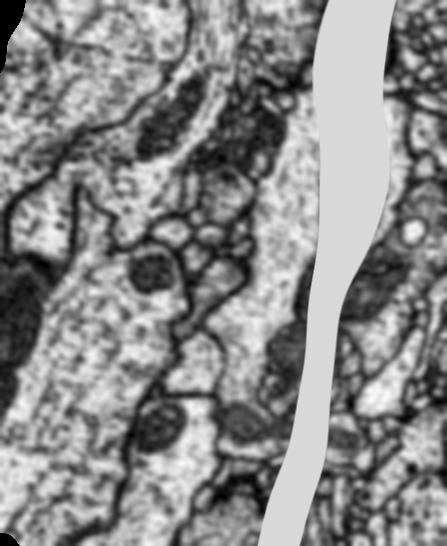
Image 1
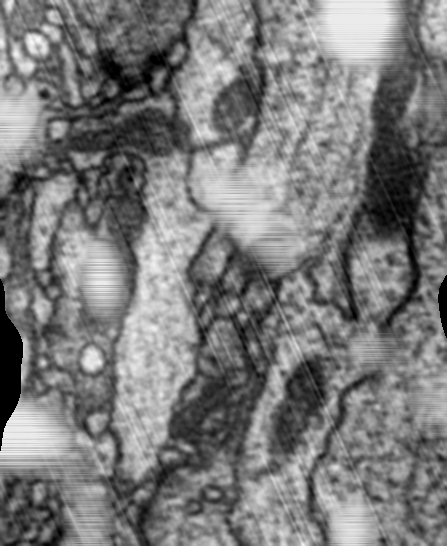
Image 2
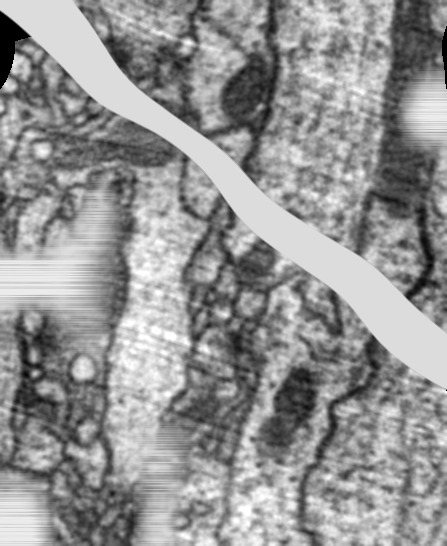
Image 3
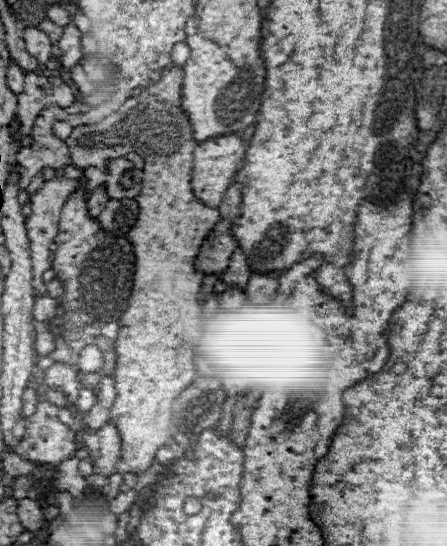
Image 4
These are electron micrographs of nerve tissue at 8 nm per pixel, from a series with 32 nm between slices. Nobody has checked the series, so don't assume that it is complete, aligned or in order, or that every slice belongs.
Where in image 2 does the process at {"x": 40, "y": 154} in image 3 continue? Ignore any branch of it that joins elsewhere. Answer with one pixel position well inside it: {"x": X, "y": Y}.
{"x": 59, "y": 128}

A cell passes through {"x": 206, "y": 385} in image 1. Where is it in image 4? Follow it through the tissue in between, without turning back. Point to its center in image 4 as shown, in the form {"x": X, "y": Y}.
{"x": 216, "y": 161}

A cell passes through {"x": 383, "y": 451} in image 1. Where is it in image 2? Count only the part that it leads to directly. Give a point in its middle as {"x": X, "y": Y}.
{"x": 33, "y": 154}

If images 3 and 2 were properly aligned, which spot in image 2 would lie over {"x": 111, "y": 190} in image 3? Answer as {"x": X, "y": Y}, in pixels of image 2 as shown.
{"x": 123, "y": 176}

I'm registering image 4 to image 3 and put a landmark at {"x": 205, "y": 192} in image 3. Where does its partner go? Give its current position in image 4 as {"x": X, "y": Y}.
{"x": 213, "y": 183}

